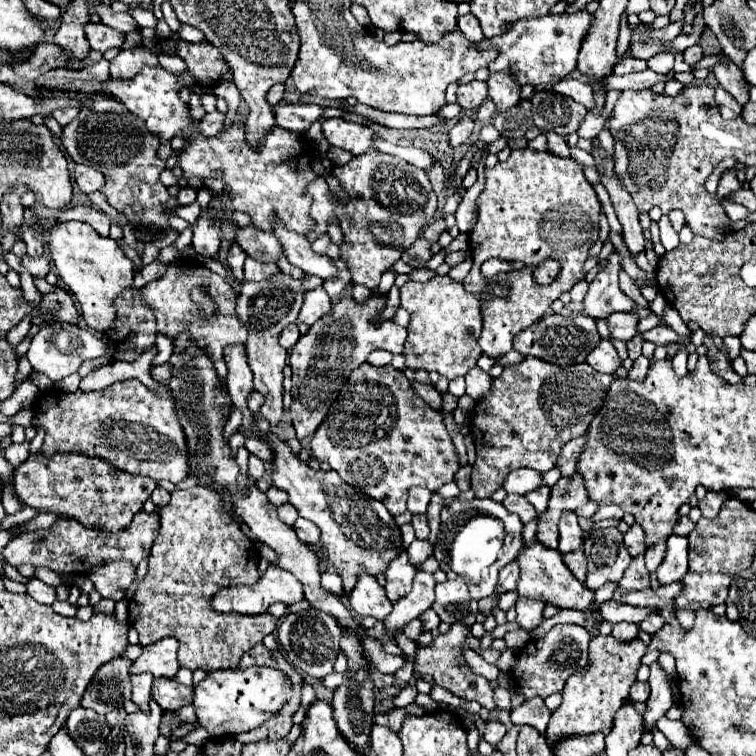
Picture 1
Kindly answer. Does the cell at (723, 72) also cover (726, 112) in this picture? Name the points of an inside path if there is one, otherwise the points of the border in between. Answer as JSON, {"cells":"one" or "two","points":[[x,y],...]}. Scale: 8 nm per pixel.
{"cells":"two","points":[[720,85],[723,87],[723,90],[725,90],[725,92],[728,92],[742,107]]}

